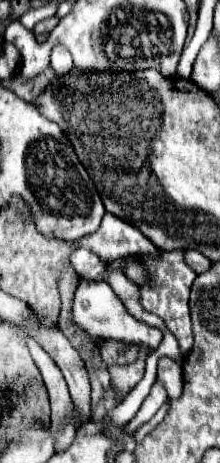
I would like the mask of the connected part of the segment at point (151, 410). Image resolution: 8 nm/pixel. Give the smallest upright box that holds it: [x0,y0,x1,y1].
[124,382,168,432]

